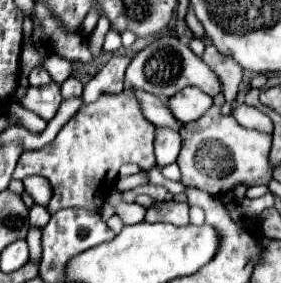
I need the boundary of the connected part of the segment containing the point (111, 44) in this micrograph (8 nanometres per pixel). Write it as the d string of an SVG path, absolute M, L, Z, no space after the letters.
M109 29L107 35L105 35L105 47L103 47L103 51L111 53L111 51L117 51L119 47L121 47L121 35L117 31Z

